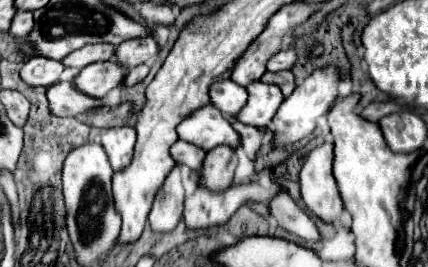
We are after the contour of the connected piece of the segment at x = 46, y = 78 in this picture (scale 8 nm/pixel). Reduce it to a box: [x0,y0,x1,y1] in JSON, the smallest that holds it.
[20,57,64,87]

